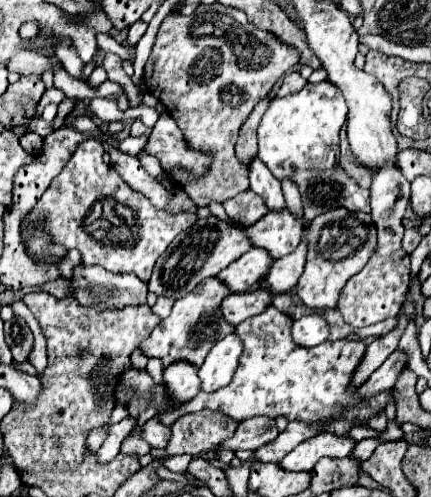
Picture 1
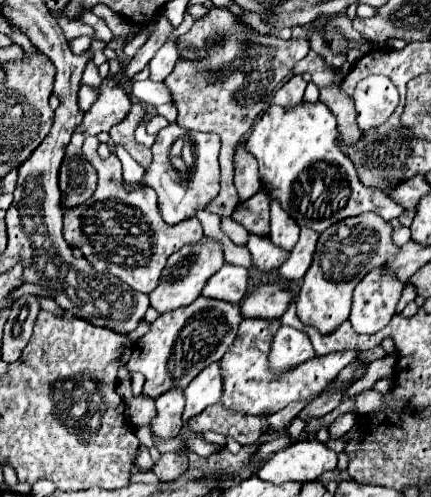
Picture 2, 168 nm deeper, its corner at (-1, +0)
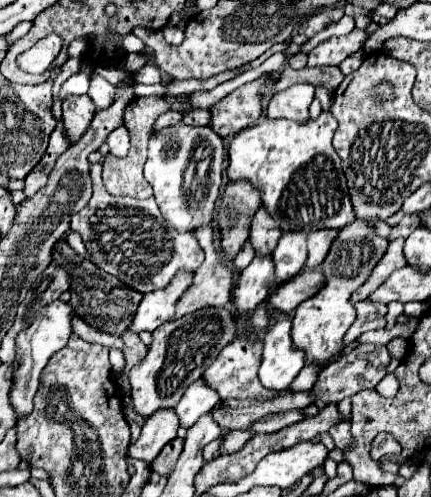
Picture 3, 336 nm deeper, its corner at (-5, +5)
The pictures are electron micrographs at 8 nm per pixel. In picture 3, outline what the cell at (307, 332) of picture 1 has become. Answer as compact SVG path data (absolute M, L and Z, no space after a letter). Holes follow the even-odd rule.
M277 321L263 337L263 363L259 379L267 389L287 389L305 365L303 349L297 349L291 339L291 321Z

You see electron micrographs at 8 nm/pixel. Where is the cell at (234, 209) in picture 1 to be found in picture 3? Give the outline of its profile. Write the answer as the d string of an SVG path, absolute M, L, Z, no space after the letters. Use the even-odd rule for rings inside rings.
M261 205L259 211L251 219L251 237L249 239L255 247L255 251L257 253L273 253L275 241L279 237L281 237L279 225L275 223L275 219L271 219L267 209Z

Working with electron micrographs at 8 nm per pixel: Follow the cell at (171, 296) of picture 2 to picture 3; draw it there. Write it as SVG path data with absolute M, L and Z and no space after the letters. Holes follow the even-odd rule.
M179 271L167 287L145 293L145 297L135 313L135 321L131 323L131 331L135 331L135 333L155 331L161 323L171 321L175 317L177 303L181 299L181 295L189 289L191 281L193 281L191 271Z

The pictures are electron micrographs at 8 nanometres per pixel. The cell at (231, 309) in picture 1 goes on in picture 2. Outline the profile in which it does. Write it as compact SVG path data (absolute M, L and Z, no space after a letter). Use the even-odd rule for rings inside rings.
M261 284L241 304L243 318L281 318L289 304L295 300L295 292L281 284Z

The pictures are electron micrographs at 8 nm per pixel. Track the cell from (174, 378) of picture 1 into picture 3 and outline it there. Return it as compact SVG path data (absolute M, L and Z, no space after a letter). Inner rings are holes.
M159 409L155 411L149 421L143 425L141 437L137 439L137 443L133 443L129 447L129 455L133 459L143 459L143 461L153 461L159 451L177 437L177 429L179 429L179 415L175 413L175 409Z

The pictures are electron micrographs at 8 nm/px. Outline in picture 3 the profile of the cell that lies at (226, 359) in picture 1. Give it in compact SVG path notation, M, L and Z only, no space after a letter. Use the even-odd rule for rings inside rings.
M199 377L193 385L187 387L183 399L181 399L179 405L175 407L175 411L179 411L181 427L191 427L191 425L195 425L197 419L199 419L201 415L209 413L219 401L221 401L219 393L215 393L215 389L209 387L203 377Z

